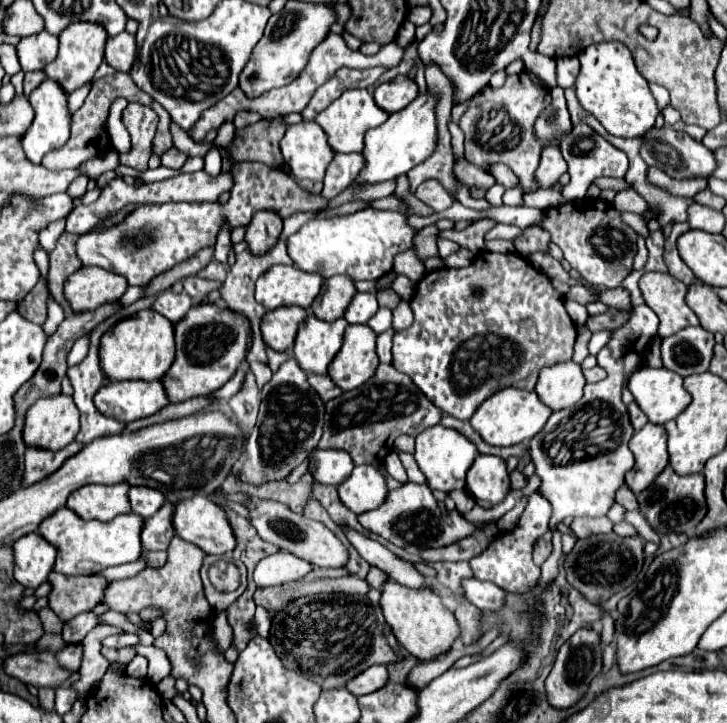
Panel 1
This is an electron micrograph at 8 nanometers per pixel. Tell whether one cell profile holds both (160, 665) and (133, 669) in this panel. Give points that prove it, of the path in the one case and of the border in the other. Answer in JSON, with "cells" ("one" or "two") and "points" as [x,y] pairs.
{"cells":"two","points":[[137,653],[141,654],[142,656],[145,656],[148,659],[149,671],[147,673],[147,677]]}

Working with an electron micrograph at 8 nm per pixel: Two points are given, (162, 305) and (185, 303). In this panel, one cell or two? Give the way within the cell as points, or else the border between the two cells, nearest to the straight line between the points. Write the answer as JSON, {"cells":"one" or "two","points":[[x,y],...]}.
{"cells":"one","points":[[173,312]]}

